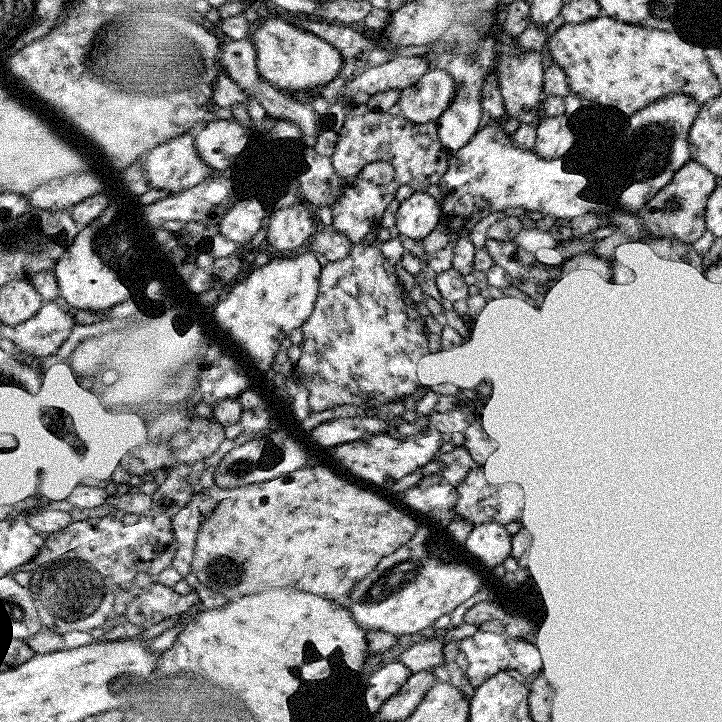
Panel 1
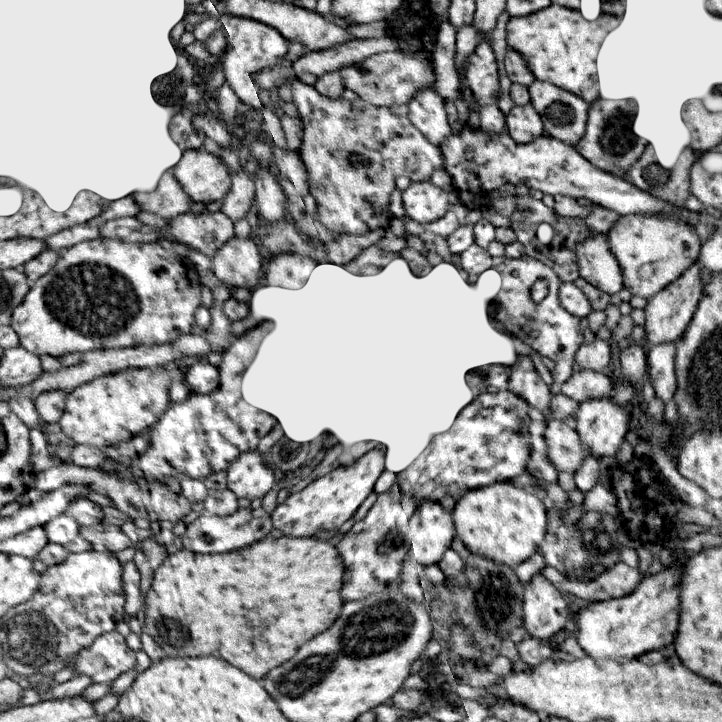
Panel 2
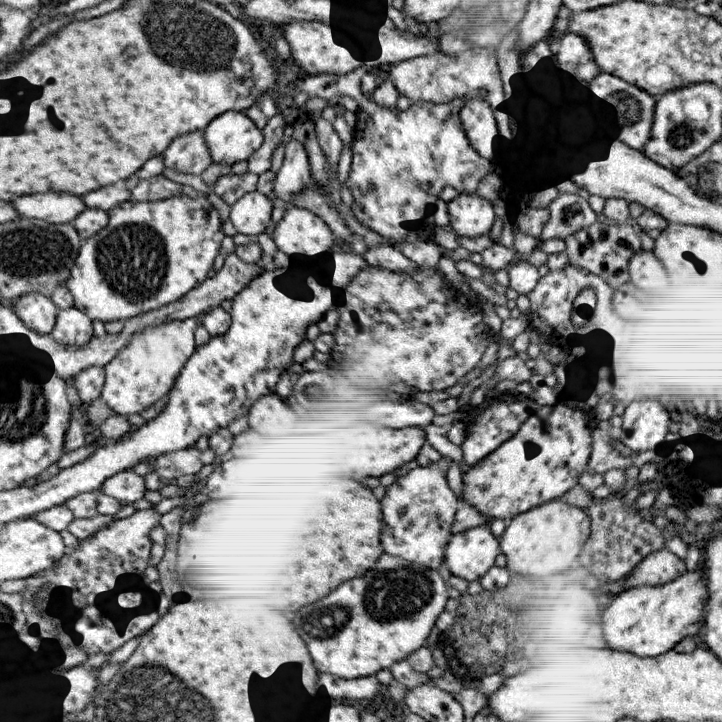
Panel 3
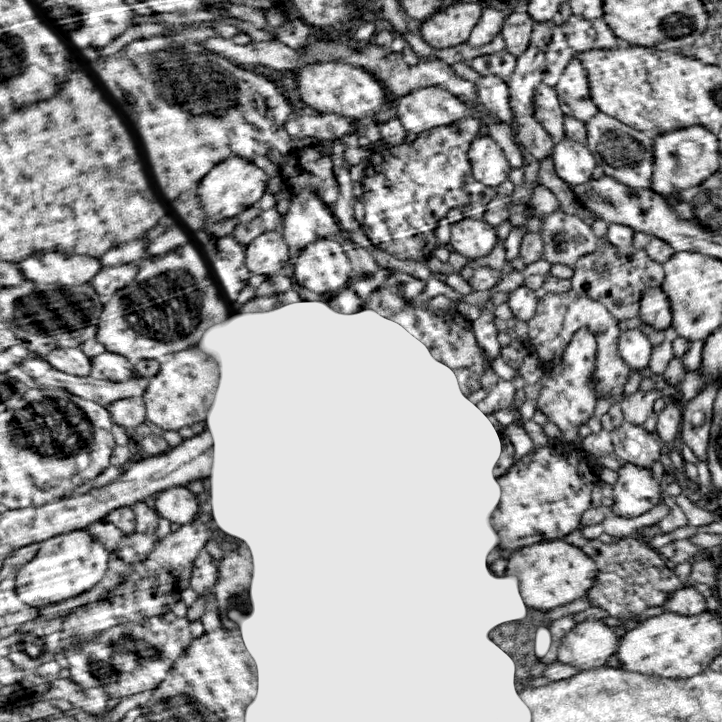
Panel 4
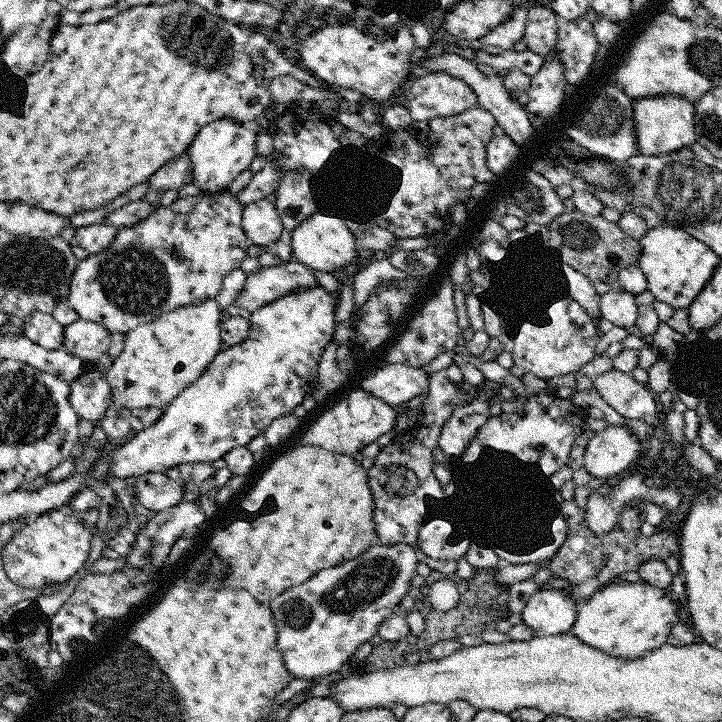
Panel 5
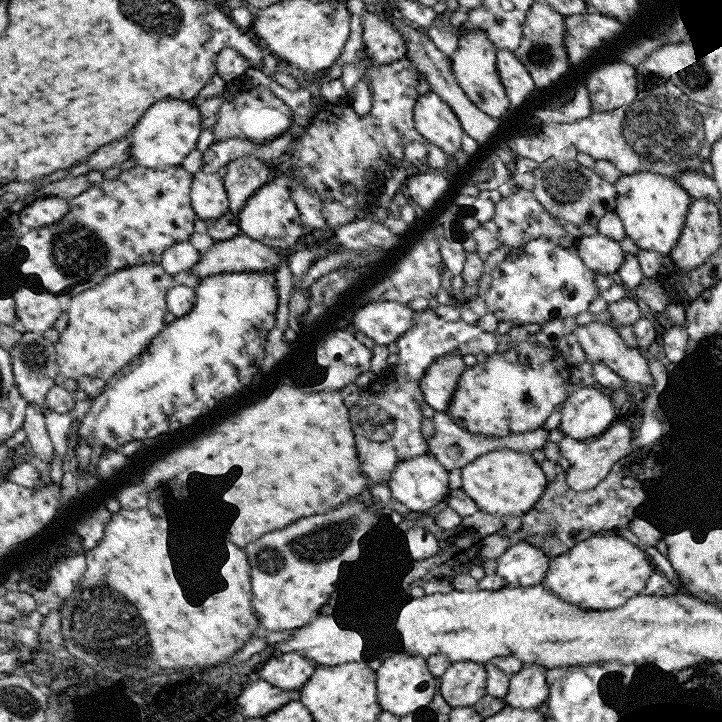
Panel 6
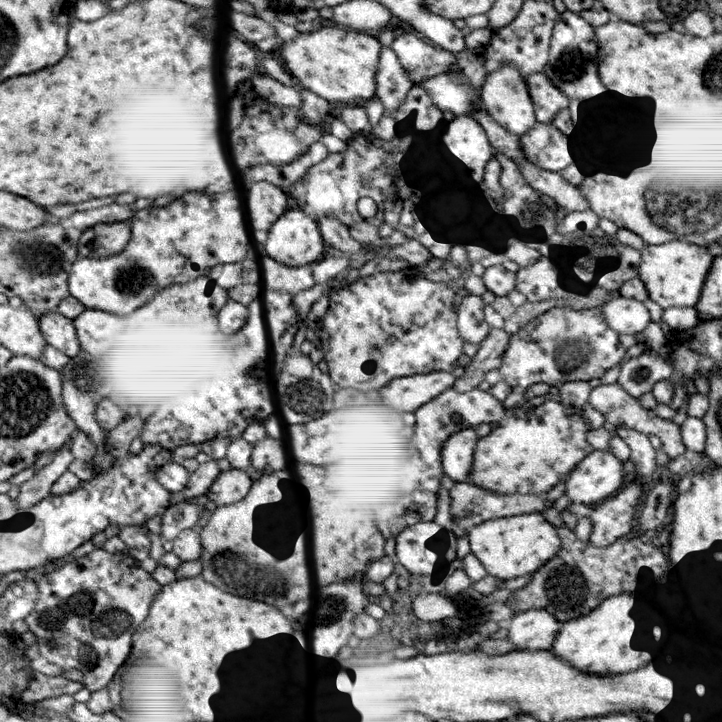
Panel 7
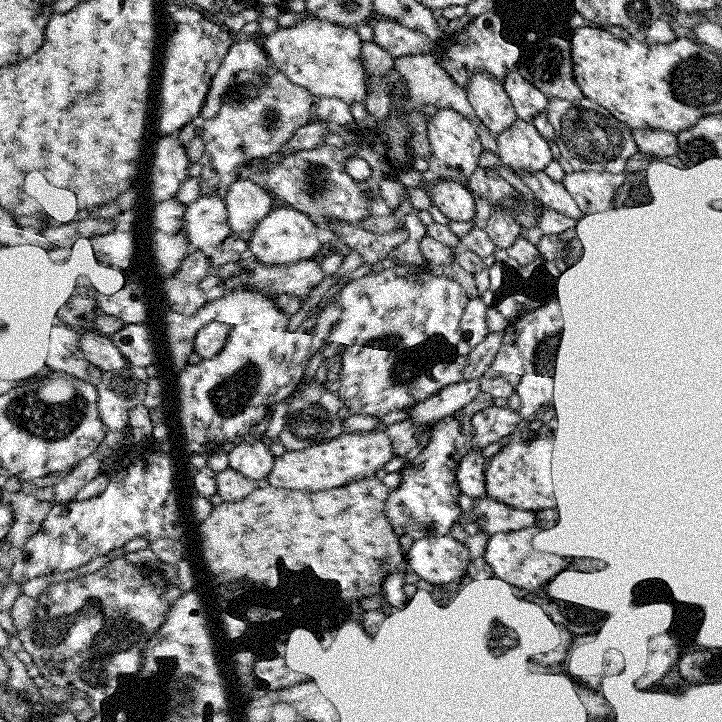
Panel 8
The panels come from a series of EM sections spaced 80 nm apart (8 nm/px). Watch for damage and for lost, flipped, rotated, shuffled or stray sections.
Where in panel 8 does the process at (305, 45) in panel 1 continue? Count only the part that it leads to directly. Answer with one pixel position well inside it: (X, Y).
(316, 54)

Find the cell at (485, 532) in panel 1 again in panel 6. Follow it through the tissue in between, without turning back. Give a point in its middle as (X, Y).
(420, 484)

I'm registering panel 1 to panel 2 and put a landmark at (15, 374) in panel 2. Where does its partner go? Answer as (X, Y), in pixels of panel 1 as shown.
(51, 331)

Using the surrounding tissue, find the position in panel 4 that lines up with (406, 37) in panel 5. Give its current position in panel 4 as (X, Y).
(396, 55)

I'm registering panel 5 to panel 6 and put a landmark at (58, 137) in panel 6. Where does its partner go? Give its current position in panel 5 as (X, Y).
(107, 165)

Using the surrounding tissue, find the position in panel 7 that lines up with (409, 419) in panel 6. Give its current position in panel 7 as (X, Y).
(421, 486)

